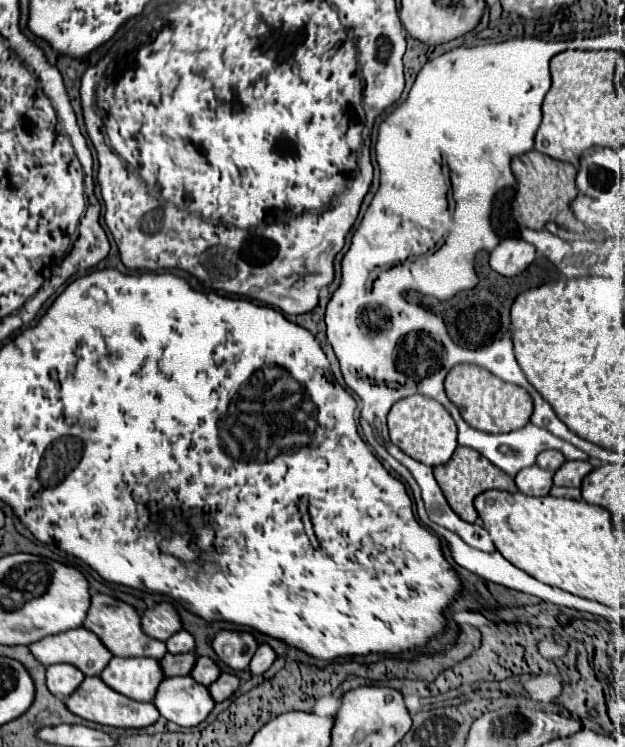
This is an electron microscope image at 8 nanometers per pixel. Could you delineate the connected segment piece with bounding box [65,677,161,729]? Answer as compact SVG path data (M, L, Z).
M85 677L85 681L79 685L79 689L65 699L65 705L69 707L69 711L73 711L75 715L79 715L87 721L111 725L111 727L137 727L139 729L139 727L153 725L161 717L155 703L131 701L125 695L119 695L115 689L107 687L101 677Z

